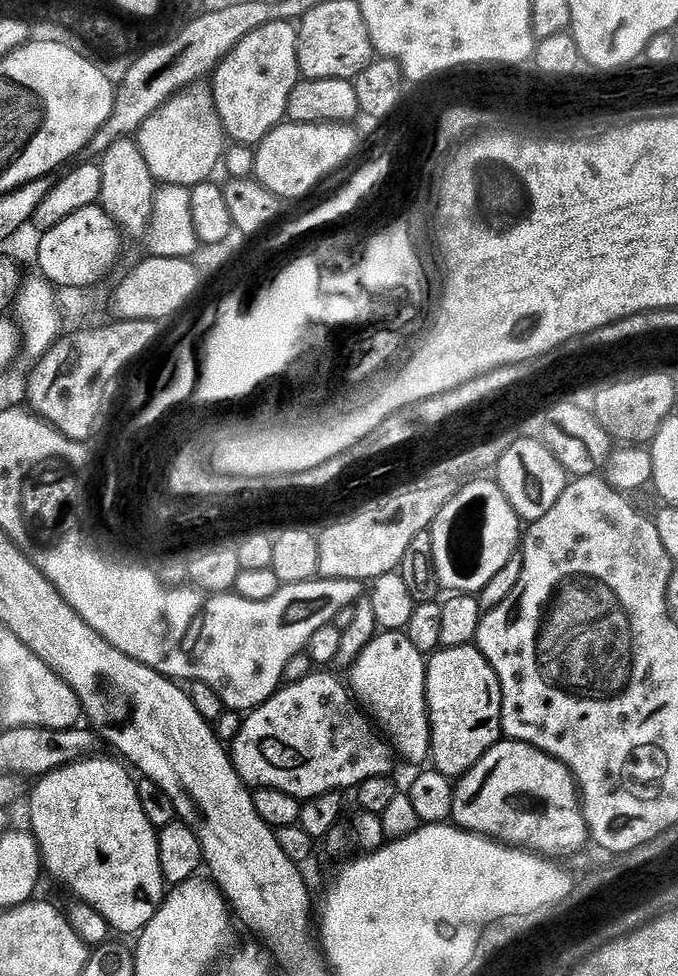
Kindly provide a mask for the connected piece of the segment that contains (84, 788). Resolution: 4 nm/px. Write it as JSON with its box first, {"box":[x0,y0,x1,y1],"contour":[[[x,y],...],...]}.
{"box":[30,758,166,934],"contour":[[[81,758],[64,764],[35,781],[30,831],[40,848],[47,875],[49,872],[58,883],[65,884],[80,899],[81,905],[102,914],[109,929],[139,934],[150,918],[154,918],[166,895],[164,875],[158,862],[158,832],[152,827],[150,818],[146,818],[146,810],[142,810],[133,773],[119,759],[92,759],[96,758]]]}

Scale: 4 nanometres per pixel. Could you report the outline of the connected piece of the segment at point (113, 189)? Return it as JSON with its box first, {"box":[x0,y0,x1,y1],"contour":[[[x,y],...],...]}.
{"box":[99,138,158,236],"contour":[[[125,138],[114,142],[99,161],[102,170],[102,190],[99,203],[106,214],[121,233],[136,236],[139,232],[147,233],[152,226],[154,214],[153,198],[156,197],[158,181],[150,174],[150,166],[146,166],[146,158],[142,158],[142,150],[135,139]]]}

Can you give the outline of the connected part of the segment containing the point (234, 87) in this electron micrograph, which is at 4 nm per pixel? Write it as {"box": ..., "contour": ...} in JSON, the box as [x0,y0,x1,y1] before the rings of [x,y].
{"box":[210,21,302,144],"contour":[[[289,21],[264,25],[242,38],[215,68],[210,81],[216,95],[219,123],[227,135],[229,132],[233,136],[236,144],[259,144],[287,117],[290,94],[302,79],[296,49],[297,35],[297,25]]]}

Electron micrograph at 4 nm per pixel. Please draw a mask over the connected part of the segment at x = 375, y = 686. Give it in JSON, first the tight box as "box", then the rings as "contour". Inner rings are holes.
{"box":[350,631,432,761],"contour":[[[383,631],[350,664],[350,670],[350,691],[353,697],[379,725],[391,747],[408,760],[427,761],[432,751],[432,727],[428,721],[428,669],[425,653],[410,642],[407,633]]]}

